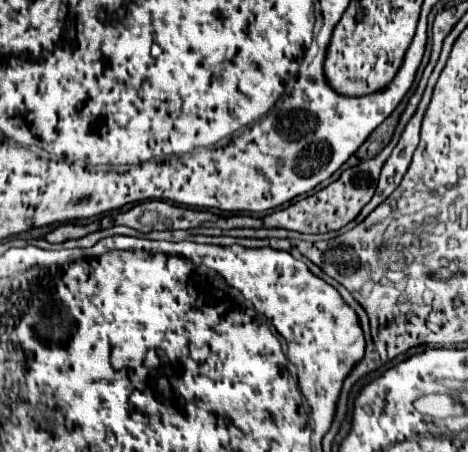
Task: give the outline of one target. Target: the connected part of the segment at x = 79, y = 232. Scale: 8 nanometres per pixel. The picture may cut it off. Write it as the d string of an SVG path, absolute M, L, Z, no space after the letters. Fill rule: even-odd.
M95 221L95 223L87 223L87 225L79 225L79 223L65 223L65 225L59 225L57 229L49 231L45 235L45 239L49 243L65 243L67 239L79 239L87 233L93 233L93 231L99 231L101 229L101 223Z

